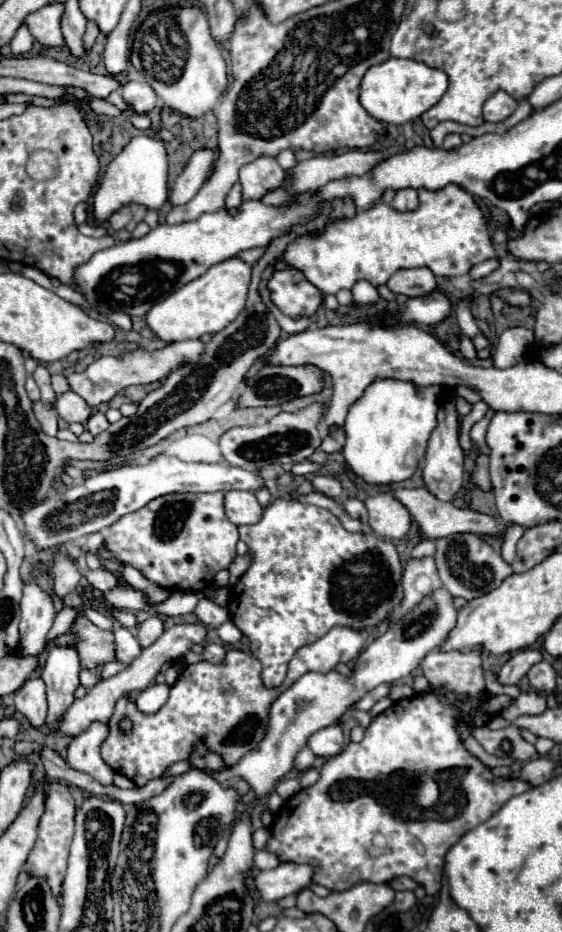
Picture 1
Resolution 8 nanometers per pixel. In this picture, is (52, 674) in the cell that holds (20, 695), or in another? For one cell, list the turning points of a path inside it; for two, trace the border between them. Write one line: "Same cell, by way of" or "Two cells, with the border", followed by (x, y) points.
Two cells, with the border (41, 677), (43, 678), (44, 683), (46, 684), (48, 702), (48, 714), (46, 723), (44, 723), (43, 730)

